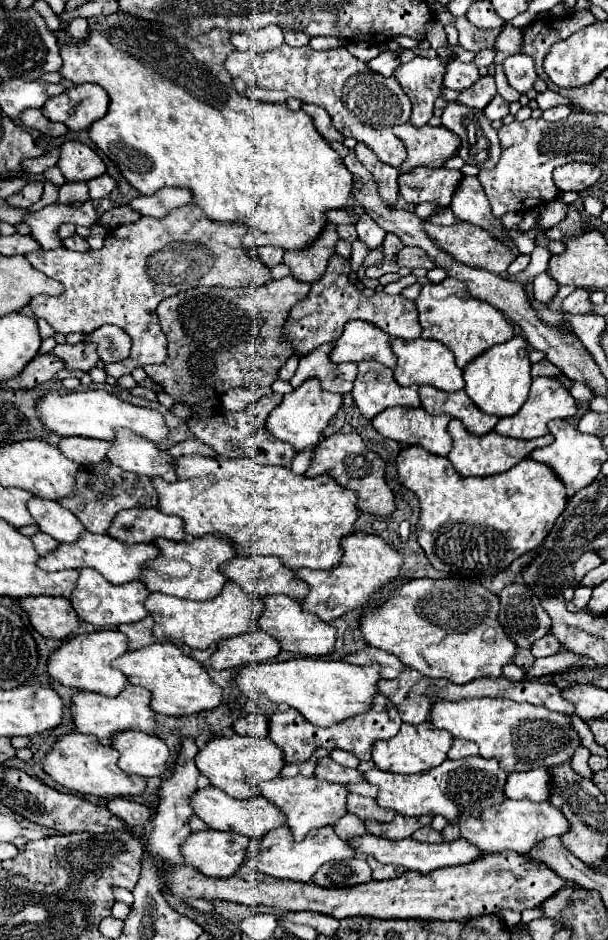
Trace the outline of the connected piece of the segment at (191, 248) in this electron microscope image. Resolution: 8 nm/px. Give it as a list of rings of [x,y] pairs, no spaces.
[[[183,206],[165,218],[141,216],[133,224],[123,224],[111,230],[103,250],[71,252],[67,248],[35,250],[25,258],[39,272],[59,280],[65,286],[61,296],[35,296],[31,310],[37,318],[47,320],[55,332],[93,332],[103,324],[123,328],[131,340],[131,356],[123,362],[105,364],[105,372],[113,378],[129,374],[139,366],[163,364],[167,358],[167,338],[159,328],[157,306],[161,300],[177,292],[197,286],[261,286],[271,280],[271,270],[255,256],[247,256],[243,238],[245,224],[213,222],[195,206]]]

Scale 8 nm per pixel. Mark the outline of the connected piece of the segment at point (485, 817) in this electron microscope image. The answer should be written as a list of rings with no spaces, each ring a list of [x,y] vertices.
[[[503,800],[503,804],[493,804],[479,816],[461,816],[457,820],[461,828],[461,838],[475,844],[481,852],[503,852],[513,850],[519,854],[531,852],[543,838],[563,836],[569,830],[565,816],[553,808],[549,802],[529,802],[529,800]]]

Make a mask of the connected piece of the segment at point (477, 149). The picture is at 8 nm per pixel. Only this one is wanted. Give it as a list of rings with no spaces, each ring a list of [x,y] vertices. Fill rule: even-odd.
[[[449,102],[449,106],[443,110],[441,120],[445,128],[461,138],[459,156],[465,160],[465,164],[477,168],[495,168],[499,162],[501,146],[497,132],[485,118],[483,110],[473,110],[457,102]],[[487,154],[493,154],[493,158]]]

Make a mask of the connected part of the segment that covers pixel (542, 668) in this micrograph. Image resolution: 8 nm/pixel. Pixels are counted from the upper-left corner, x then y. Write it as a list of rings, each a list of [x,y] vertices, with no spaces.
[[[561,650],[561,652],[553,654],[553,656],[537,658],[537,660],[529,666],[529,670],[525,672],[525,678],[535,680],[535,676],[537,676],[537,678],[543,678],[543,676],[559,674],[559,672],[563,672],[563,670],[567,668],[565,664],[575,664],[575,662],[579,662],[579,660],[581,660],[579,654],[575,654],[575,652],[571,652],[571,650]]]

